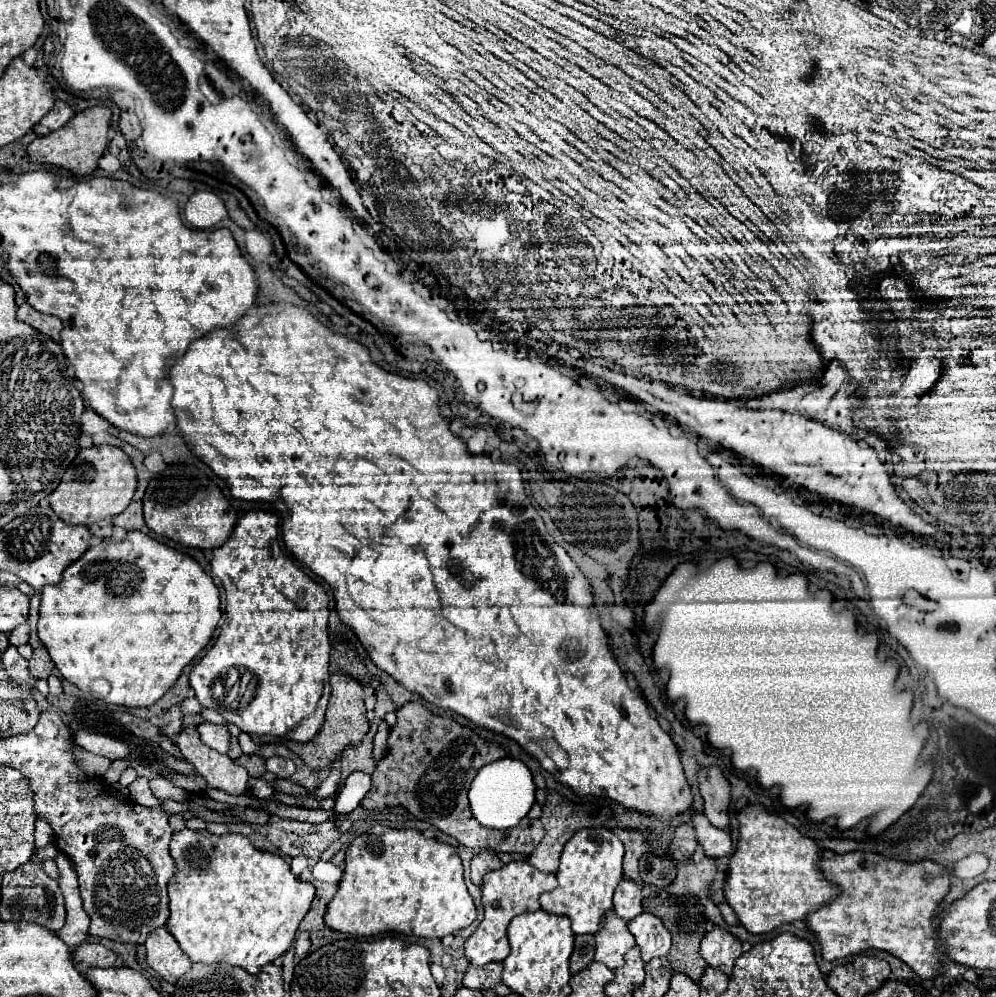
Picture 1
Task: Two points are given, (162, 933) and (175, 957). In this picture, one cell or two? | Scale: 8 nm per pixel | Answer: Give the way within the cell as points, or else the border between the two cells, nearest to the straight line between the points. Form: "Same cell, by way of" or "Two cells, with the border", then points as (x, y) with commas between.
Same cell, by way of (169, 958)

